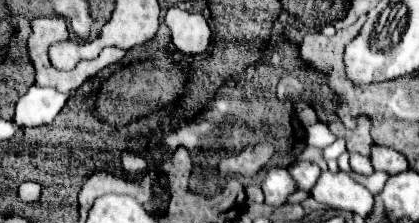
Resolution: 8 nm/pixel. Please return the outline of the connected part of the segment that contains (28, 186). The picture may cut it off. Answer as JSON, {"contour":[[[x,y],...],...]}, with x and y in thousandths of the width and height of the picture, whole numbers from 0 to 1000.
{"contour":[[[53,816],[43,834],[43,888],[57,906],[57,915],[81,915],[95,879],[95,825],[91,816]]]}

